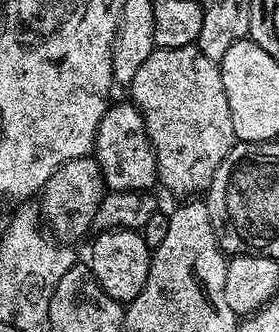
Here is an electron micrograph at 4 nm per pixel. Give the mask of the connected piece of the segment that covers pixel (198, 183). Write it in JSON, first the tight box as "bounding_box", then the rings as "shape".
{"bounding_box":[130,44,236,196],"shape":[[[194,44],[191,46],[183,46],[182,48],[166,48],[155,49],[150,56],[146,56],[146,64],[142,64],[142,68],[138,68],[138,72],[134,76],[134,80],[130,83],[131,101],[140,109],[140,115],[144,118],[145,132],[148,134],[148,140],[152,145],[152,152],[156,157],[156,177],[159,185],[165,186],[172,194],[184,194],[180,196],[196,196],[199,192],[207,191],[208,185],[212,183],[212,177],[216,169],[222,164],[222,160],[226,160],[226,156],[232,151],[236,142],[236,133],[234,132],[234,124],[230,124],[230,104],[226,104],[226,92],[222,88],[222,76],[220,75],[220,67],[215,62],[211,62],[206,56],[202,56],[202,52]]]}

